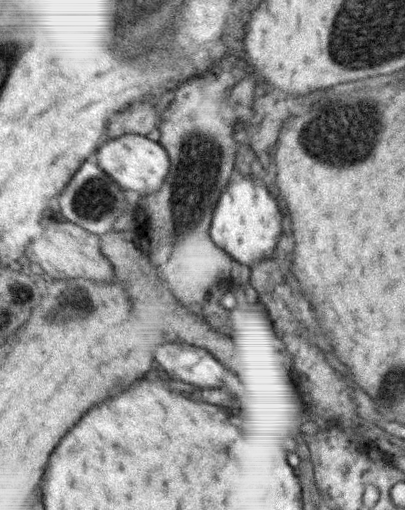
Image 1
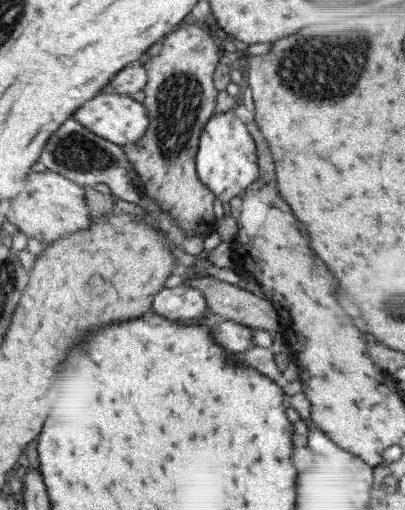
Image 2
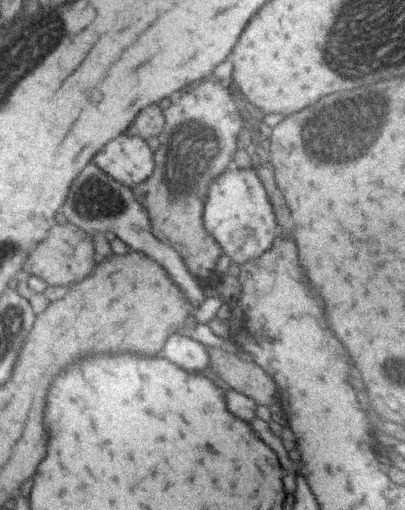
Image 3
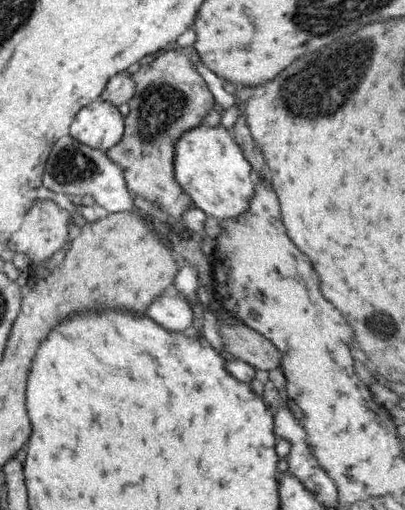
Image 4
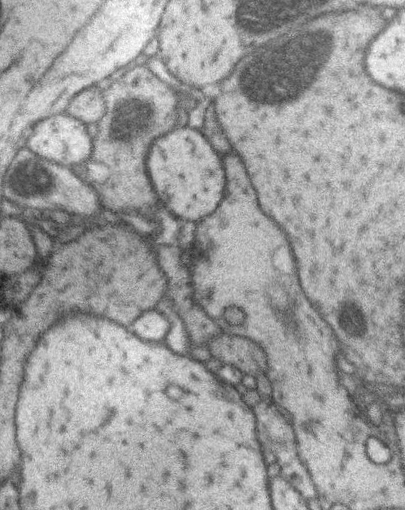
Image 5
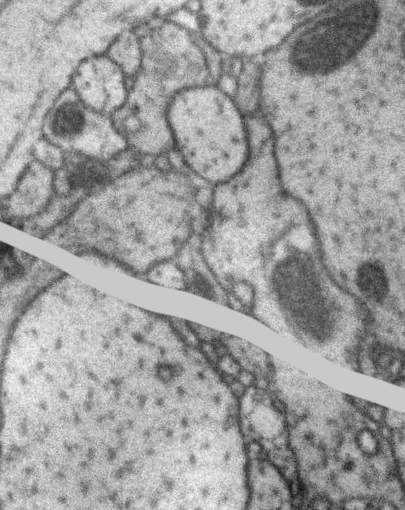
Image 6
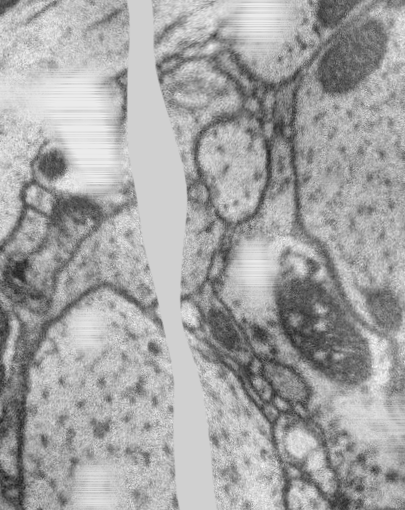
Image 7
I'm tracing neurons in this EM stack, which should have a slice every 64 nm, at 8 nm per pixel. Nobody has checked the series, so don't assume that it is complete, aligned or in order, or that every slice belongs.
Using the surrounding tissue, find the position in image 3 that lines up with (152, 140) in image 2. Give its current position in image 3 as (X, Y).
(158, 186)

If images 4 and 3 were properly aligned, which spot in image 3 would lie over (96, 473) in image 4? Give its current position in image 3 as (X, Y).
(100, 498)

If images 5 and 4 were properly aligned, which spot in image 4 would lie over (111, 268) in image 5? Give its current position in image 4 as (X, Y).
(132, 248)

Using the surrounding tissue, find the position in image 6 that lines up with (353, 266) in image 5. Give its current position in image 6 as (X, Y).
(378, 236)

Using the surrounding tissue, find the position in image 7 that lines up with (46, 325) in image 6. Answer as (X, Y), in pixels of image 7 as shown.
(68, 345)

